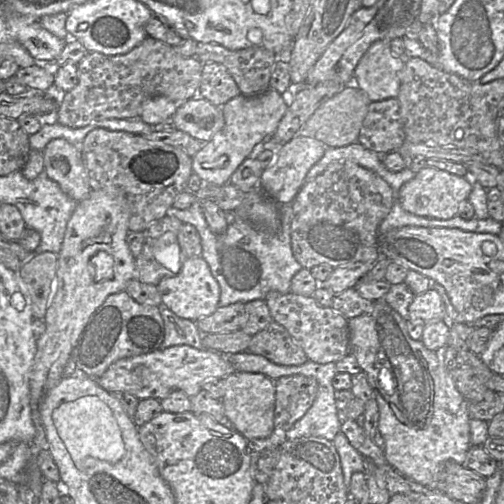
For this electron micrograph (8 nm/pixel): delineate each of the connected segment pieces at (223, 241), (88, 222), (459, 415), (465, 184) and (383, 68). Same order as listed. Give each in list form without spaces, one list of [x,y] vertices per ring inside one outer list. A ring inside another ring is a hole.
[[[200,201],[187,209],[170,207],[167,210],[167,216],[176,217],[183,224],[194,226],[199,233],[202,245],[201,256],[220,286],[219,306],[265,300],[270,291],[281,294],[291,292],[292,278],[303,267],[295,258],[291,246],[292,203],[278,204],[278,206],[281,225],[276,233],[258,231],[248,223],[231,217],[226,231],[216,234],[206,221]]]
[[[90,191],[88,197],[78,202],[64,236],[56,273],[55,288],[45,317],[45,331],[37,338],[37,350],[29,377],[31,419],[36,434],[30,443],[34,459],[43,449],[48,449],[45,430],[41,421],[41,404],[63,377],[64,368],[71,358],[78,339],[95,311],[106,298],[124,291],[127,284],[136,278],[135,258],[131,254],[126,237],[129,232],[130,213],[105,191]],[[99,251],[108,252],[114,259],[114,274],[111,279],[97,282],[90,259]]]
[[[384,299],[373,301],[372,309],[348,320],[350,353],[366,375],[378,404],[378,429],[384,439],[387,463],[404,477],[427,488],[435,488],[441,481],[445,464],[454,461],[462,466],[471,447],[468,403],[456,388],[445,369],[440,352],[427,349],[419,340],[413,340],[407,330],[407,321]]]
[[[426,166],[401,187],[398,199],[403,209],[412,214],[446,220],[458,215],[460,204],[468,201],[471,190],[472,184],[465,177]]]
[[[391,40],[373,43],[355,68],[352,84],[361,89],[371,101],[397,98],[401,72],[406,57],[394,55]]]

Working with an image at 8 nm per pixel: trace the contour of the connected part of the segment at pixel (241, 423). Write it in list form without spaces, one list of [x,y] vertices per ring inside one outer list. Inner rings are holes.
[[[234,371],[223,379],[221,402],[233,429],[247,440],[269,437],[274,429],[275,384],[261,373]]]

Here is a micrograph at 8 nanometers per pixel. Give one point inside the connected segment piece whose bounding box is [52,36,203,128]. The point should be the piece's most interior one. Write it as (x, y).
(109, 86)

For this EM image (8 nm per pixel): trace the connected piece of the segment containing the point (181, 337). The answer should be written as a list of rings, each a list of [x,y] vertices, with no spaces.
[[[161,305],[160,313],[164,322],[164,340],[162,348],[177,345],[188,345],[196,349],[203,349],[203,334],[198,329],[197,323],[180,318],[169,308]]]

